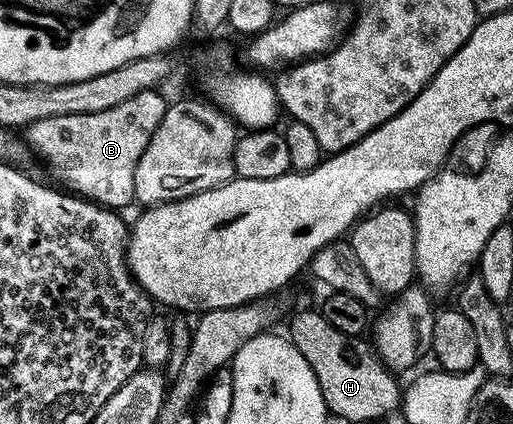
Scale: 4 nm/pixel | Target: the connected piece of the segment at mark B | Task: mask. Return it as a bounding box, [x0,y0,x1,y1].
[25,90,168,209]

